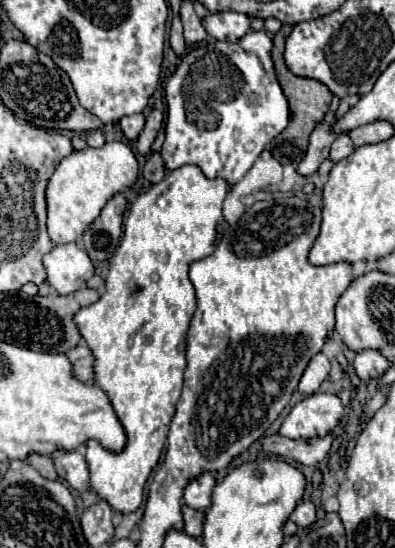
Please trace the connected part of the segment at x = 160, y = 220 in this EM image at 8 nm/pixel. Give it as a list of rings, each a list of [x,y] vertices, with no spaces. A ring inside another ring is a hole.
[[[183,165],[167,171],[165,179],[141,193],[129,209],[125,233],[117,253],[111,257],[107,289],[101,299],[83,307],[75,315],[75,323],[95,357],[95,381],[109,395],[111,405],[127,433],[127,445],[121,453],[109,453],[97,441],[87,443],[87,463],[91,473],[91,489],[121,513],[131,513],[143,503],[143,489],[153,467],[159,463],[165,447],[175,403],[181,395],[185,377],[185,345],[189,321],[197,309],[195,289],[189,281],[189,265],[213,253],[219,235],[227,223],[223,218],[223,201],[229,195],[229,183],[221,177],[207,179],[197,165]]]

